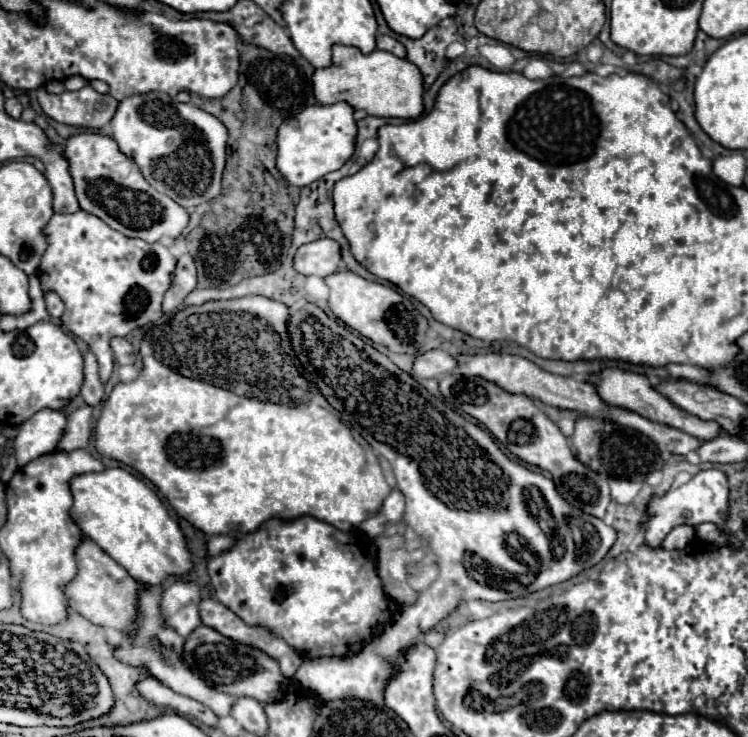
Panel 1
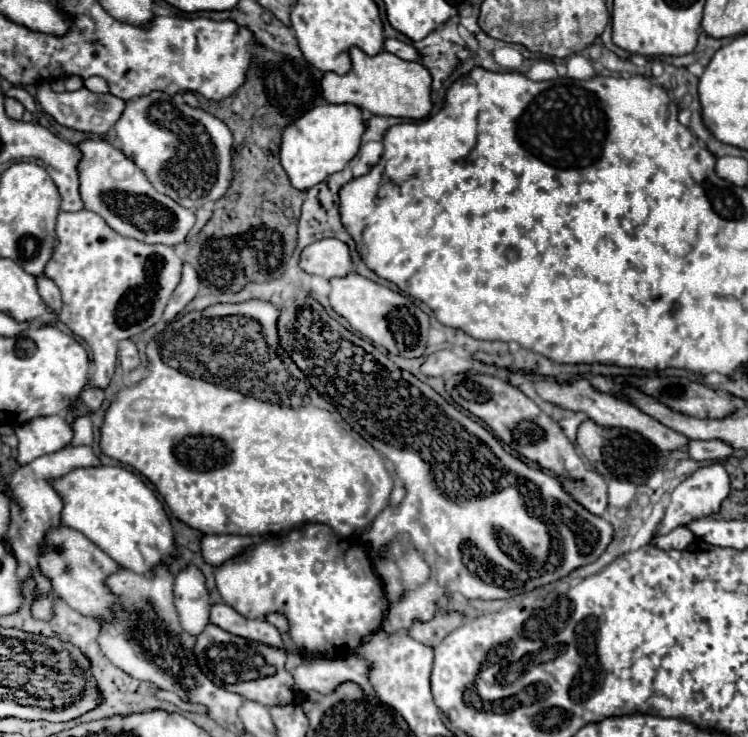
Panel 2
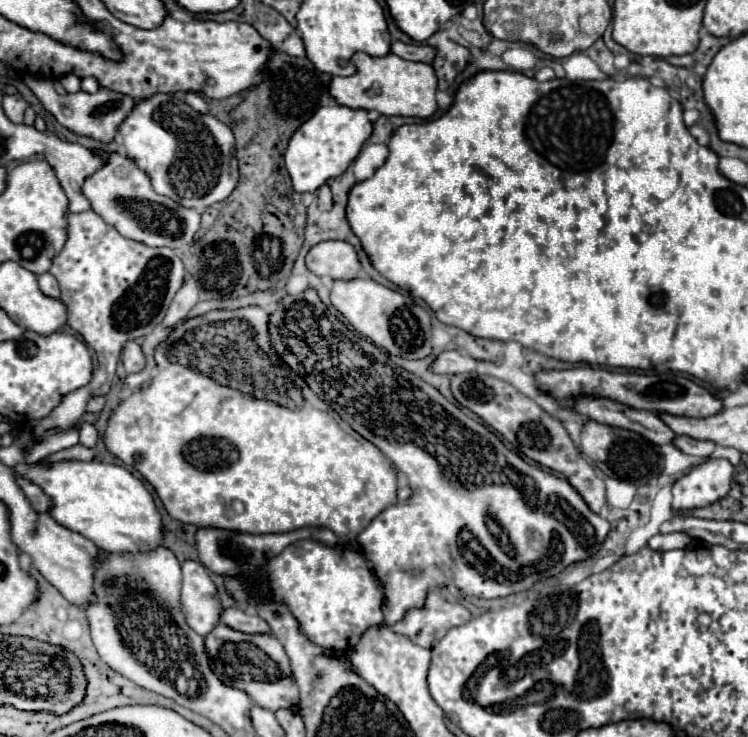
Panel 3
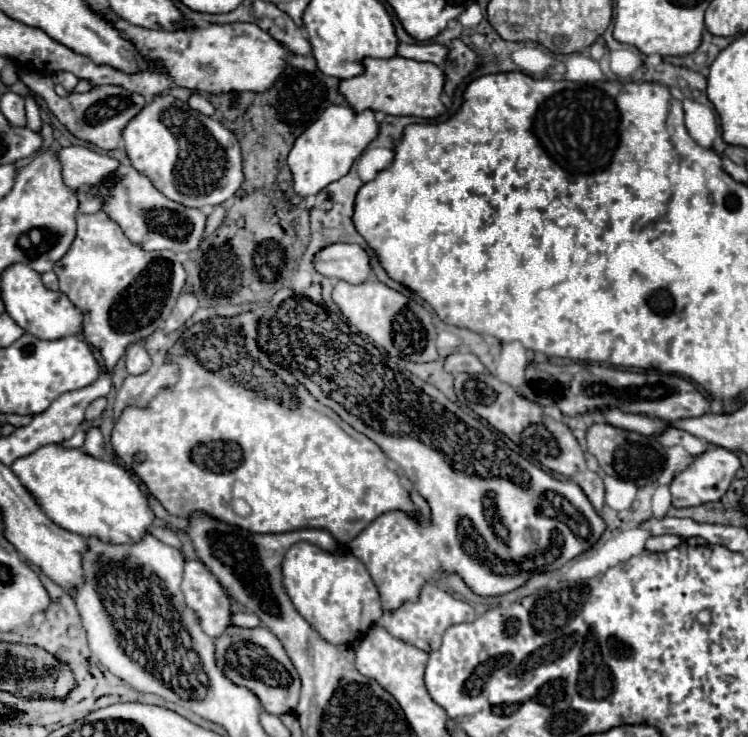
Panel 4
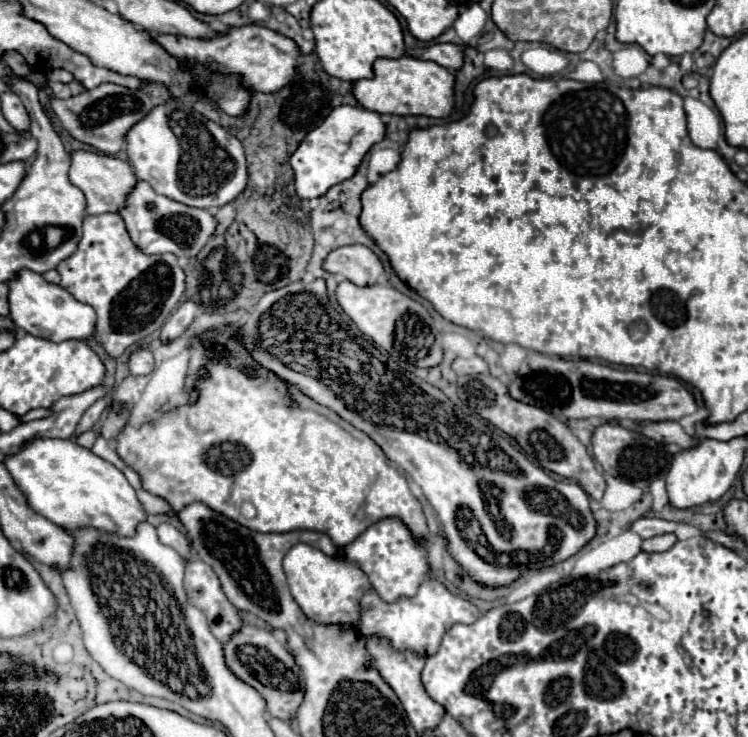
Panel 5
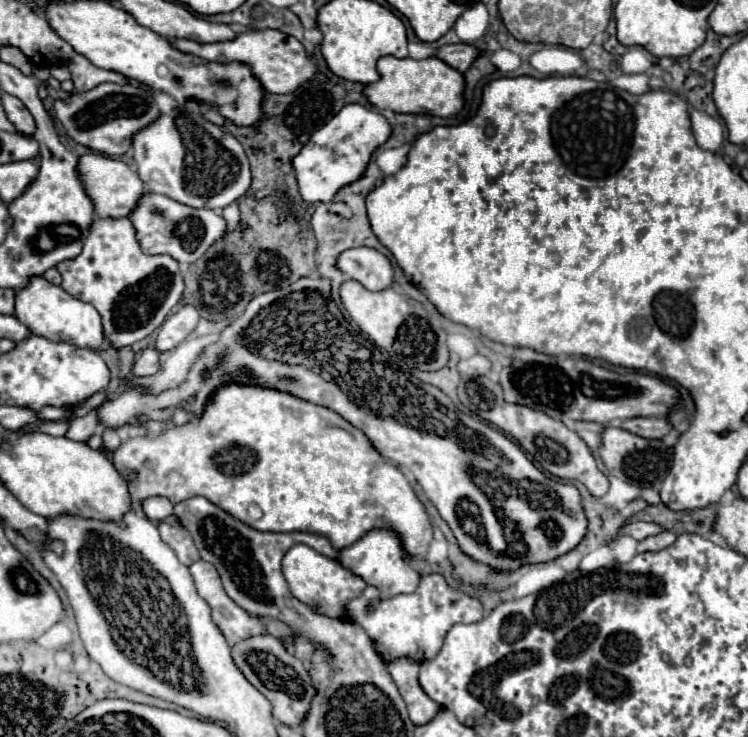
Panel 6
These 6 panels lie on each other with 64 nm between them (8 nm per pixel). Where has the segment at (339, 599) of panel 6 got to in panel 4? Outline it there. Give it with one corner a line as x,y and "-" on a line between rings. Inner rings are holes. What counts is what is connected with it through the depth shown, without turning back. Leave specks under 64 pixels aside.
298,542
284,554
282,576
282,584
298,614
318,630
322,640
334,642
336,646
354,646
358,636
362,636
384,614
378,588
374,586
366,566
362,566
362,562
350,552
332,554
310,542

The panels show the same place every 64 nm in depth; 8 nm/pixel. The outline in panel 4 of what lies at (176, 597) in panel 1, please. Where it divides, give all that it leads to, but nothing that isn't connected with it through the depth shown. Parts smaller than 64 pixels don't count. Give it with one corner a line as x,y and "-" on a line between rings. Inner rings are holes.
188,560
184,566
182,592
186,606
198,614
198,622
210,638
220,636
230,626
230,604
216,576
200,562

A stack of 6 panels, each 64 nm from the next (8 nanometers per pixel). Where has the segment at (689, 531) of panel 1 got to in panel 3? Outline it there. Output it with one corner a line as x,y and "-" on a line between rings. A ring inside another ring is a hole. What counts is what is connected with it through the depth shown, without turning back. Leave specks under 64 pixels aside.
670,532
670,534
656,534
648,540
648,546
652,550
674,550
674,548
686,548
692,542
688,534
682,532

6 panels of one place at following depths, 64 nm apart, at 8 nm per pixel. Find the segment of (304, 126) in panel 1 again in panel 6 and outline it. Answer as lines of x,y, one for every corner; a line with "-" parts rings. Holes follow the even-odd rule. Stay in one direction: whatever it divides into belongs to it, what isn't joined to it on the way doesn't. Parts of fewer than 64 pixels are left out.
346,104
328,124
310,136
310,142
306,142
292,160
302,198
306,202
330,202
338,188
364,174
372,152
388,140
390,132
390,124
378,110
360,104

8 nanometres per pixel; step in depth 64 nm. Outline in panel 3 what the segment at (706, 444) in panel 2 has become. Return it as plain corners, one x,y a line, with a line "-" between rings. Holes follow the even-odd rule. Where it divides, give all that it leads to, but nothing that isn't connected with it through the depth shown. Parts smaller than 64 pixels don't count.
676,436
674,446
678,446
682,452
698,458
710,458
712,452
716,450
714,442
704,442
704,440
694,440
690,436

